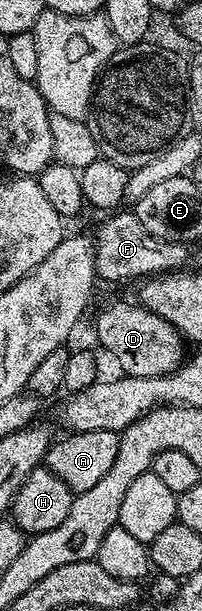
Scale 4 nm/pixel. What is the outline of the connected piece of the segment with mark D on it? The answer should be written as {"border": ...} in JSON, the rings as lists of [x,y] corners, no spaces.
{"border":[[[138,303],[132,305],[111,305],[99,313],[95,321],[95,337],[99,345],[120,365],[122,372],[129,377],[152,377],[169,375],[179,368],[185,360],[184,337],[178,328],[159,315],[153,315]]]}

